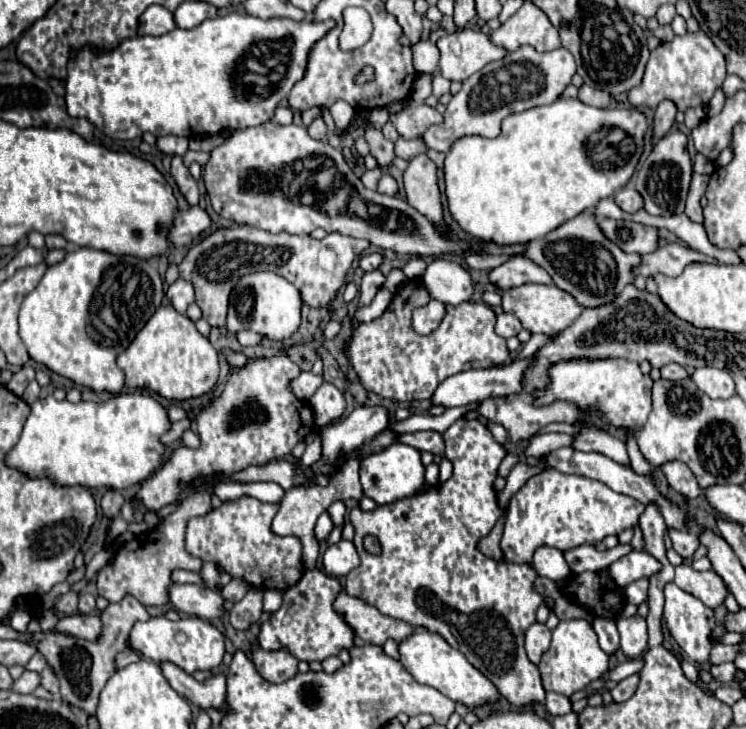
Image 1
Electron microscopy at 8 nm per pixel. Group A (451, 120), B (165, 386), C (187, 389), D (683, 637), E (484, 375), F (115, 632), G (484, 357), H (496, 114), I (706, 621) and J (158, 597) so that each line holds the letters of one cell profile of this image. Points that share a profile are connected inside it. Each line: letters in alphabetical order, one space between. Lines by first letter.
A H
B C
D I
E
F
G
J

